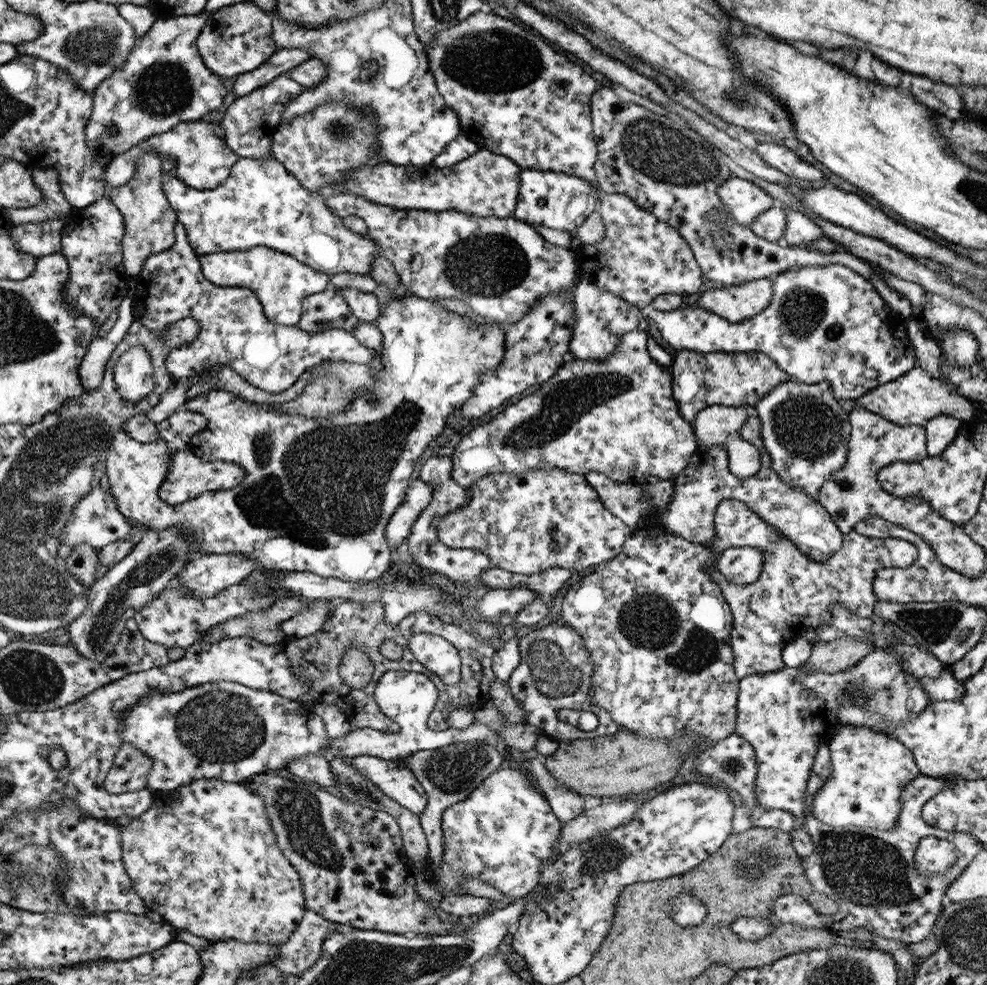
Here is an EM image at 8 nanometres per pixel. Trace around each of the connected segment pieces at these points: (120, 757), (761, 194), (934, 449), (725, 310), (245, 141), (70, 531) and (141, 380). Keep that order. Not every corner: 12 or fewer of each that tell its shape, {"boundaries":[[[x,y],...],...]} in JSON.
{"boundaries":[[[121,743],[106,778],[112,794],[146,788],[152,760]],[[728,178],[716,193],[736,224],[750,223],[774,204],[753,182]],[[940,414],[925,427],[928,457],[954,442],[963,422]],[[761,278],[707,285],[695,302],[739,323],[772,301],[773,281]],[[288,74],[237,98],[221,125],[239,158],[273,158],[284,107],[304,88]],[[99,483],[75,506],[60,542],[92,548],[134,536],[117,499]],[[138,343],[120,355],[115,386],[126,404],[146,398],[152,360]]]}

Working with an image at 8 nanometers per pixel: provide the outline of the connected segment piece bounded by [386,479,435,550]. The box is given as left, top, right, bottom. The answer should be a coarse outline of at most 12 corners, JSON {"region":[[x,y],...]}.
{"region":[[410,481],[386,525],[391,550],[410,534],[430,503],[434,486]]}

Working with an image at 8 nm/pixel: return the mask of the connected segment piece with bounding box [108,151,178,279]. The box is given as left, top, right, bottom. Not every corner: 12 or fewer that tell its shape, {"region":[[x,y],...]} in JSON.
{"region":[[146,151],[108,194],[126,219],[123,266],[175,244],[163,158]]}

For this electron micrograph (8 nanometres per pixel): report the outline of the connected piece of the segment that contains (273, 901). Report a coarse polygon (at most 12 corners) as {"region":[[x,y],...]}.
{"region":[[196,780],[122,827],[148,911],[284,944],[306,888],[262,796]]}

